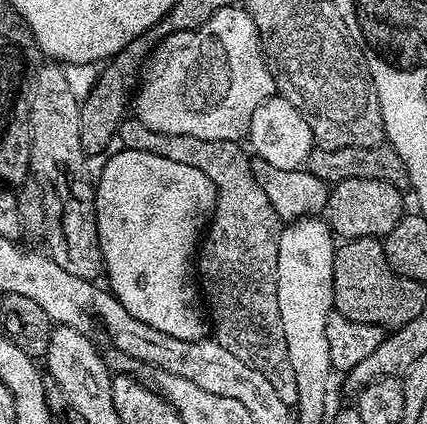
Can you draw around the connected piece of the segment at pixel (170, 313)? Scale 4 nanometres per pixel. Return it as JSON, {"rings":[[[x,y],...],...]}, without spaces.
{"rings":[[[122,150],[114,152],[110,156],[112,158],[108,161],[107,164],[103,167],[103,172],[99,175],[99,183],[94,184],[95,188],[95,216],[97,217],[97,233],[99,234],[99,248],[101,249],[101,253],[103,254],[103,266],[105,268],[105,279],[108,279],[111,284],[109,284],[109,290],[111,294],[117,297],[117,301],[121,301],[121,305],[125,305],[125,309],[129,309],[129,313],[133,313],[133,317],[137,317],[137,321],[145,321],[145,325],[153,325],[153,329],[161,329],[161,333],[169,333],[169,337],[181,337],[181,341],[197,341],[198,339],[204,338],[208,334],[209,331],[209,323],[205,318],[204,308],[201,306],[201,288],[197,282],[197,267],[196,267],[196,259],[197,259],[197,248],[201,243],[201,236],[204,234],[205,228],[208,226],[209,220],[215,209],[215,186],[211,181],[209,181],[209,177],[205,177],[205,173],[201,173],[201,169],[193,169],[193,165],[181,165],[181,161],[169,161],[169,157],[157,157],[153,153],[141,153],[140,151],[129,151]]]}

